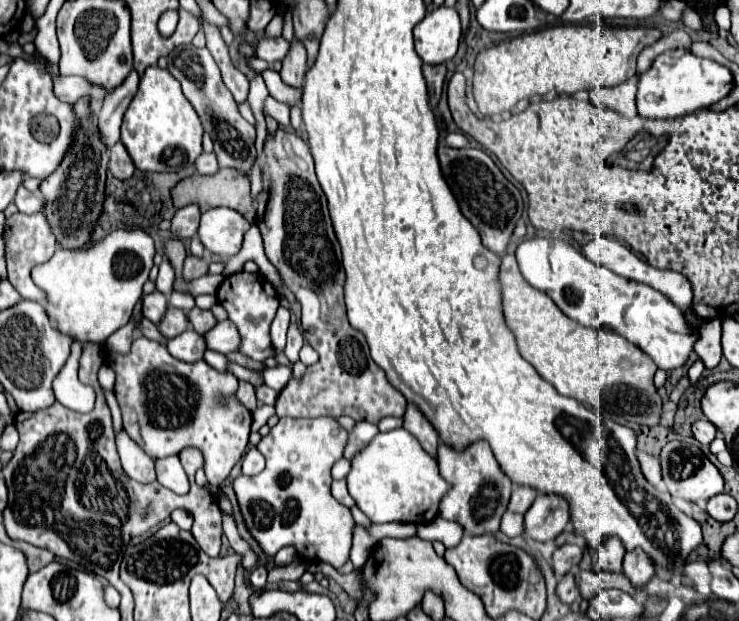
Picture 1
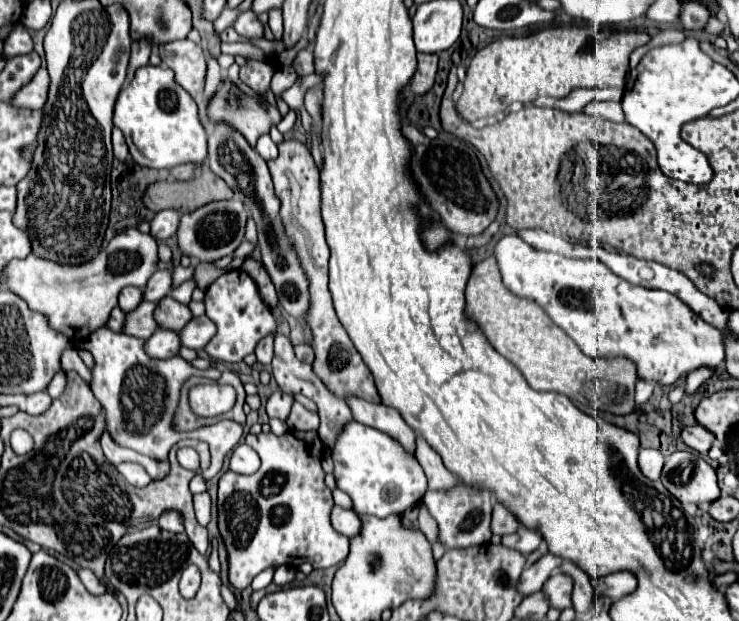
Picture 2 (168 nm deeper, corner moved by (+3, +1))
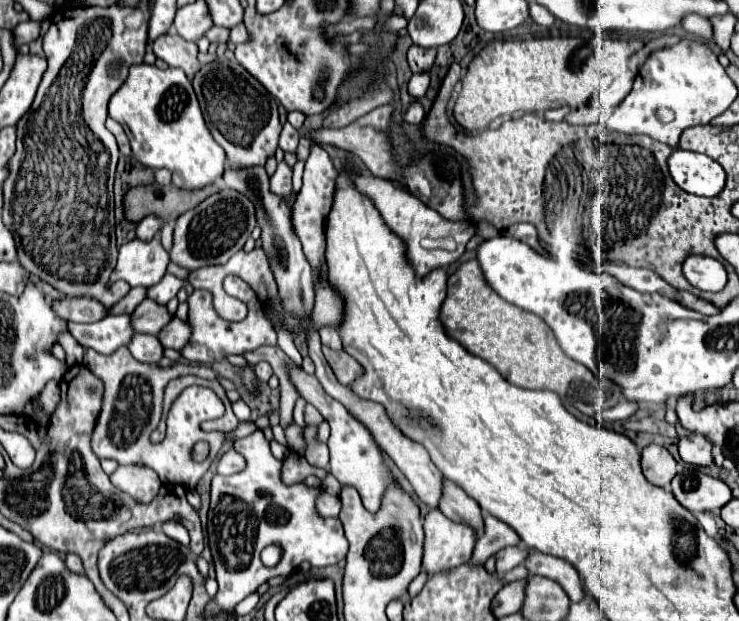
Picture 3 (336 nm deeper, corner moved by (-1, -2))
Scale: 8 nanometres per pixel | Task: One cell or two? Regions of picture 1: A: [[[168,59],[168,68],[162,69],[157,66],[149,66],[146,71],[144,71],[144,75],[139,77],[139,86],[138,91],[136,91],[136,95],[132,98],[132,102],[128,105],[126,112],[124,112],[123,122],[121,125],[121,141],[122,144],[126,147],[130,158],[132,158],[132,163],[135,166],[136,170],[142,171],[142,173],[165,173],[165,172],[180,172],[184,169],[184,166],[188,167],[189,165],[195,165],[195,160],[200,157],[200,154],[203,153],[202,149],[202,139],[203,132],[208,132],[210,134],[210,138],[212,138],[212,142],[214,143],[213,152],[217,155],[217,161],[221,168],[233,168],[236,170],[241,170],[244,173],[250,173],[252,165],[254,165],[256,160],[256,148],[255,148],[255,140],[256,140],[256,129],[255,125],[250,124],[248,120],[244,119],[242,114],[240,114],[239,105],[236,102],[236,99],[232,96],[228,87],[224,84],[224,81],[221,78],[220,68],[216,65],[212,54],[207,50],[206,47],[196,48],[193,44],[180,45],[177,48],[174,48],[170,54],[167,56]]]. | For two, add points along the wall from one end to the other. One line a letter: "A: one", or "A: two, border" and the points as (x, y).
A: two, border (167, 69), (179, 83), (181, 92), (199, 117), (203, 131)

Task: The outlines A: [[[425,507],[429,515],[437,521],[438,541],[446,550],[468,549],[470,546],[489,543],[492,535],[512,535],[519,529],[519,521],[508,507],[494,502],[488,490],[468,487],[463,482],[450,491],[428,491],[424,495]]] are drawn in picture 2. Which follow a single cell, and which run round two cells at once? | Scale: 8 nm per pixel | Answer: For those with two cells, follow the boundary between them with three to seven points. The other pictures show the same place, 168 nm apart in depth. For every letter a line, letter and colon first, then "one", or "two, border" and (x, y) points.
A: two, border (495, 503), (492, 507), (489, 525), (492, 534)

